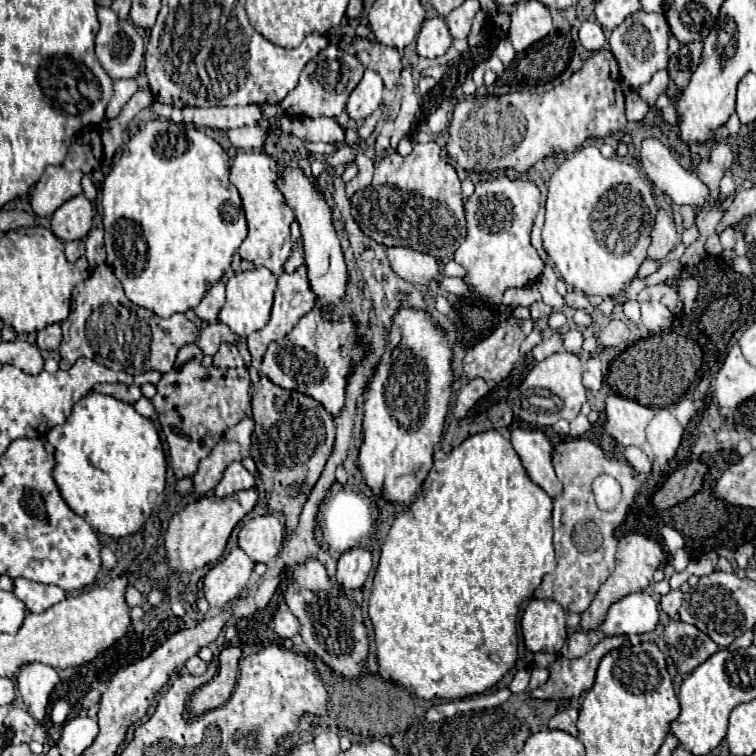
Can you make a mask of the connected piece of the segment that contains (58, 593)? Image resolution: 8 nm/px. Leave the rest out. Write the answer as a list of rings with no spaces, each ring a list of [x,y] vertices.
[[[25,578],[15,580],[13,592],[17,598],[21,598],[25,602],[29,612],[45,612],[47,608],[51,608],[53,604],[57,604],[65,598],[65,592],[61,588],[37,584],[37,582],[31,582]]]

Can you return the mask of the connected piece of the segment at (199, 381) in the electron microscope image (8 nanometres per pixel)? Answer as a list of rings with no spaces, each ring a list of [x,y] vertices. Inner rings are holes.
[[[197,344],[181,348],[173,370],[163,374],[157,394],[151,398],[169,444],[171,468],[177,478],[193,476],[199,460],[213,450],[223,432],[251,412],[251,380],[247,368],[203,368],[201,360],[203,354]]]

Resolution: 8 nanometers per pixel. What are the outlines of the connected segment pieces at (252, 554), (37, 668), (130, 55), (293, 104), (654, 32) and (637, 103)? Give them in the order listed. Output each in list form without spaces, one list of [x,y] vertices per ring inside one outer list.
[[[265,514],[251,518],[239,532],[239,546],[253,562],[267,564],[273,560],[285,538],[285,526],[277,516]]]
[[[27,664],[17,672],[17,690],[37,724],[45,720],[49,694],[57,682],[57,672],[45,664]]]
[[[99,8],[97,18],[99,18],[101,28],[95,36],[95,54],[101,62],[101,66],[113,80],[135,78],[139,74],[139,70],[143,66],[143,58],[145,58],[145,40],[141,38],[137,26],[129,20],[119,20],[111,8]]]
[[[327,46],[303,68],[297,88],[291,90],[281,100],[281,108],[285,114],[303,114],[309,118],[319,118],[319,116],[335,118],[345,110],[347,98],[359,84],[363,70],[365,70],[365,66],[355,56],[351,56],[339,48]]]
[[[637,12],[635,16],[629,16],[619,28],[615,28],[609,34],[609,46],[611,52],[619,64],[621,76],[631,86],[643,86],[651,80],[651,76],[657,70],[667,68],[669,56],[667,56],[667,42],[669,42],[669,26],[661,14],[647,14]]]
[[[637,96],[629,98],[627,104],[625,104],[625,116],[627,116],[629,122],[641,122],[647,112],[649,112],[649,106]]]

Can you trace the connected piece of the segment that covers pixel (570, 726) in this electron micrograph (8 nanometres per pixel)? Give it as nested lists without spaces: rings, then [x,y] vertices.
[[[565,708],[561,712],[557,712],[551,720],[549,720],[549,728],[551,730],[563,730],[571,736],[578,736],[577,728],[575,728],[575,722],[577,722],[579,711],[575,708]]]

